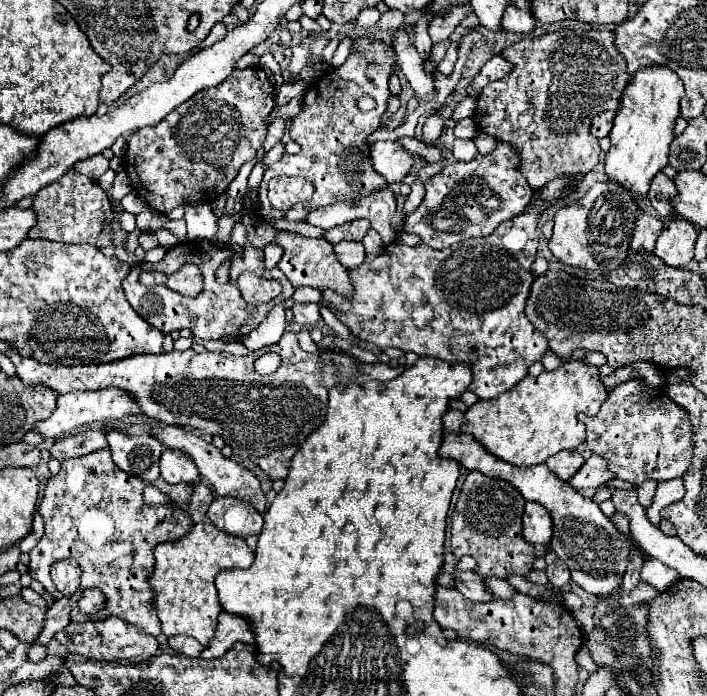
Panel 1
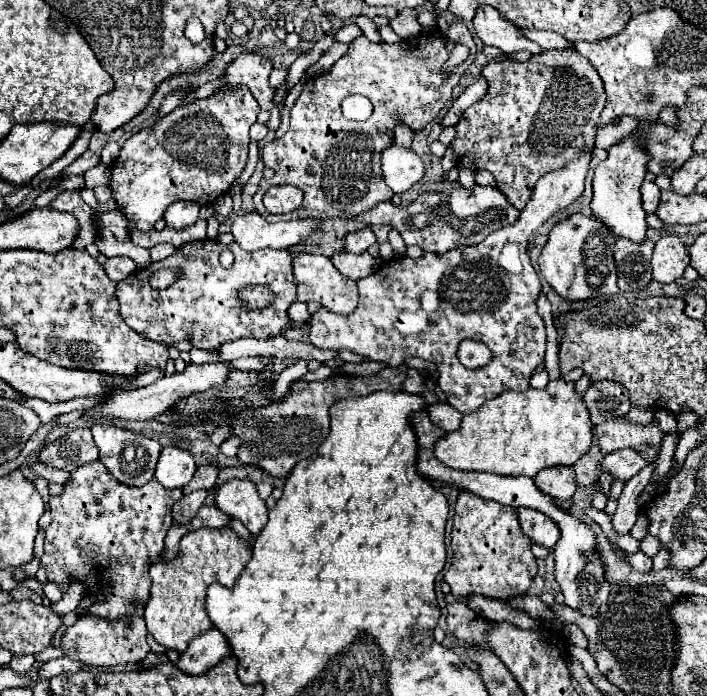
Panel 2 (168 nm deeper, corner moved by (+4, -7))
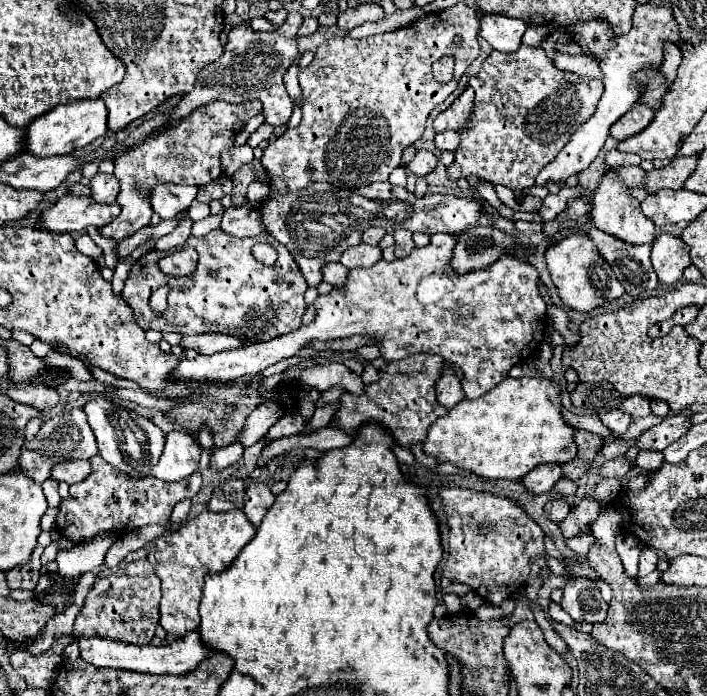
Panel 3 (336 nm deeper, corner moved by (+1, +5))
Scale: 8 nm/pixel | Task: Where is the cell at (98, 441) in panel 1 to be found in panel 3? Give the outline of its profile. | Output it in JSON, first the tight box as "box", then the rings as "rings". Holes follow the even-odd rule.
{"box":[19,408,99,484],"rings":[[[75,408],[75,410],[69,410],[61,416],[51,416],[49,420],[43,422],[43,426],[35,434],[35,438],[23,444],[21,456],[19,456],[19,468],[25,476],[35,480],[37,484],[43,484],[49,478],[49,468],[53,464],[67,462],[67,460],[77,460],[77,458],[89,460],[97,454],[99,452],[97,452],[97,444],[95,444],[95,436],[91,432],[91,426],[87,424],[87,418],[83,416],[83,410]]]}

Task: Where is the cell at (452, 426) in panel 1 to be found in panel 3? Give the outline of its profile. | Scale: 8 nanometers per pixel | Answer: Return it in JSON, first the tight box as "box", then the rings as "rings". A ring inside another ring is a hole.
{"box":[435,362,465,408],"rings":[[[443,362],[441,376],[439,376],[437,384],[435,384],[435,392],[437,392],[439,404],[443,404],[445,408],[453,408],[455,404],[459,404],[465,398],[459,378],[455,376],[455,372],[445,362]]]}

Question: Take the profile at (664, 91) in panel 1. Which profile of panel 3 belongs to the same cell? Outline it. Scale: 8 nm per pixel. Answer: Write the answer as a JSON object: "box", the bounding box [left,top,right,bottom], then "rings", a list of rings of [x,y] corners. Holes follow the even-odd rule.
{"box":[593,172,655,244],"rings":[[[605,172],[595,194],[593,194],[593,224],[601,230],[607,232],[627,244],[649,244],[655,240],[655,224],[651,224],[651,220],[647,220],[647,216],[643,216],[639,202],[629,194],[629,188],[619,184],[619,178],[615,174]]]}

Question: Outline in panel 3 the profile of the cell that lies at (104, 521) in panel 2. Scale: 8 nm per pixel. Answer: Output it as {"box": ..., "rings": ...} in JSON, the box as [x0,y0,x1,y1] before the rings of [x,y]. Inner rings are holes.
{"box":[57,456,201,542],"rings":[[[95,456],[91,462],[91,476],[69,488],[67,500],[59,504],[57,530],[61,536],[73,542],[87,542],[99,534],[117,532],[125,534],[129,530],[147,526],[147,524],[167,524],[173,512],[173,506],[181,500],[191,500],[201,488],[201,474],[195,472],[187,480],[167,484],[155,478],[129,480],[123,472],[107,464],[101,456]]]}

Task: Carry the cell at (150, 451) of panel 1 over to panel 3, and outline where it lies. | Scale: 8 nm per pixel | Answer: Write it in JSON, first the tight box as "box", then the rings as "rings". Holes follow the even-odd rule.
{"box":[83,396,165,474],"rings":[[[97,396],[89,400],[83,406],[83,412],[87,414],[89,426],[93,428],[93,434],[97,438],[101,458],[111,466],[119,468],[125,474],[145,474],[151,466],[159,462],[165,444],[165,434],[149,418],[139,416],[133,410],[123,410],[105,396]]]}

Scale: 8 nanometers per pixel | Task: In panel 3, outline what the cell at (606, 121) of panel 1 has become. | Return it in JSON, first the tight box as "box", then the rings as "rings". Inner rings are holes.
{"box":[611,104,655,140],"rings":[[[635,104],[627,114],[623,114],[613,126],[611,126],[611,136],[617,140],[625,140],[629,136],[635,136],[643,132],[651,120],[655,118],[655,112],[643,104]]]}

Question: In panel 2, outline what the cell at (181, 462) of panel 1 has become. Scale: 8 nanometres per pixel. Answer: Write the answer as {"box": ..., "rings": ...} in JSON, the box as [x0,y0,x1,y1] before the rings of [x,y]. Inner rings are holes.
{"box":[154,446,196,488],"rings":[[[166,446],[166,448],[162,448],[154,478],[164,488],[180,488],[192,480],[194,472],[196,472],[196,464],[188,450],[182,450],[176,446]]]}

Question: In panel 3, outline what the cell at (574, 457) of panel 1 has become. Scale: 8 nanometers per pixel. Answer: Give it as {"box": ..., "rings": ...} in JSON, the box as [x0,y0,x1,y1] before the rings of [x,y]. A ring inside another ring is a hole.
{"box":[521,464,561,496],"rings":[[[543,464],[543,466],[527,472],[527,476],[521,478],[521,484],[527,488],[529,494],[537,496],[537,494],[549,492],[559,478],[561,478],[561,466],[559,464]]]}

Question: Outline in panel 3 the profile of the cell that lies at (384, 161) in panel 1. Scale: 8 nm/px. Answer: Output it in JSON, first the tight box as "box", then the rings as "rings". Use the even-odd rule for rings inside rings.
{"box":[409,150,437,176],"rings":[[[417,150],[417,156],[413,158],[413,162],[409,164],[409,170],[415,176],[427,176],[429,172],[433,172],[437,166],[437,156],[429,150]]]}

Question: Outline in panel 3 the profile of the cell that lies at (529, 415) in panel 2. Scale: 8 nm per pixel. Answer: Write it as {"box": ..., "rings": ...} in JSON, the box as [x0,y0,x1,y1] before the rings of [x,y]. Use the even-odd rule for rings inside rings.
{"box":[423,378,577,480],"rings":[[[505,378],[499,386],[475,400],[461,400],[443,418],[439,418],[427,434],[423,452],[433,456],[437,464],[451,462],[457,468],[471,472],[485,480],[519,480],[539,464],[564,464],[577,454],[573,440],[575,428],[567,426],[561,416],[561,388],[557,382],[547,378]]]}

